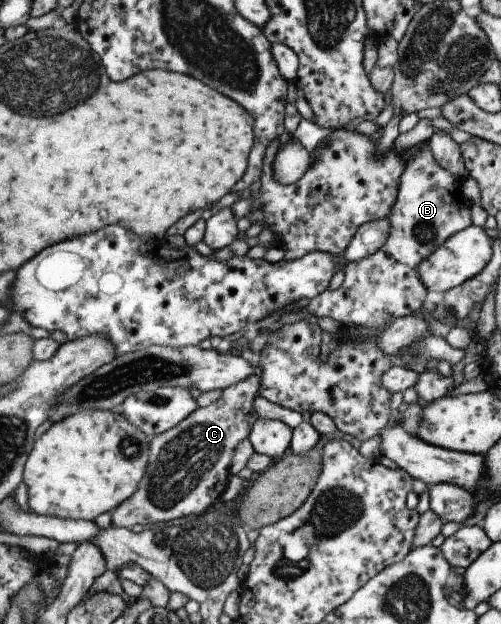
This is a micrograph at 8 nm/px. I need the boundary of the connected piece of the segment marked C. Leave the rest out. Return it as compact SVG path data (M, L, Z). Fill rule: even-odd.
M250 363L253 372L244 380L222 389L221 396L209 405L197 408L177 425L151 437L148 443L147 463L143 477L136 490L111 511L111 523L115 527L131 528L135 523L149 527L151 523L167 523L189 513L201 514L221 502L220 495L227 483L228 465L237 442L248 436L250 423L254 419L252 399L258 393L259 376Z

